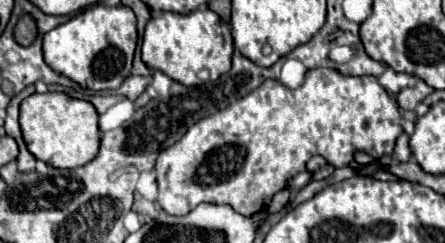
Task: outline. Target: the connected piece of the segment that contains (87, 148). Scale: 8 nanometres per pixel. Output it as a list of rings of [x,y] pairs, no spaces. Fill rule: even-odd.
[[[64,92],[32,94],[20,104],[20,126],[28,150],[54,168],[78,168],[92,162],[100,150],[98,112],[86,100],[70,98]]]

